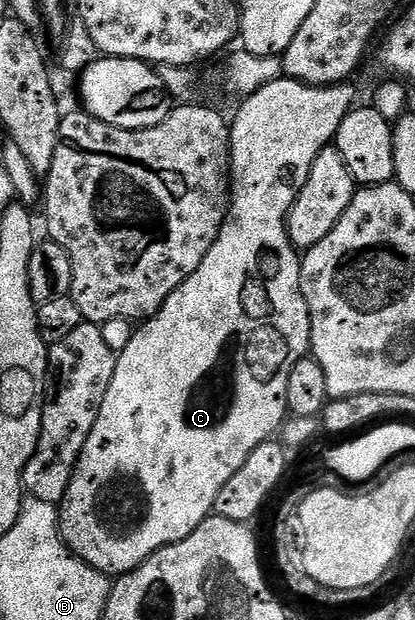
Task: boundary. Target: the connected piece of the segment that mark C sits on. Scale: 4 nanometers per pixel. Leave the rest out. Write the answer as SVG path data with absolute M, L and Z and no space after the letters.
M281 78L262 86L254 94L243 97L239 101L240 109L236 117L231 117L232 130L232 175L230 177L230 203L228 216L224 219L222 230L210 246L210 254L202 258L202 266L178 286L166 298L166 302L158 312L149 316L133 331L130 346L122 350L116 358L114 378L110 382L110 390L106 390L106 398L102 398L102 406L98 414L98 422L94 422L94 430L90 430L90 438L86 438L86 446L82 446L82 454L76 463L74 474L64 492L64 498L58 505L58 527L60 536L68 549L80 560L85 560L94 570L119 578L126 572L133 572L146 558L150 558L167 544L182 542L197 526L213 515L218 490L230 482L230 478L250 458L250 454L262 442L273 439L281 431L288 416L286 406L286 382L290 378L290 370L294 370L294 362L305 359L312 346L310 330L310 314L306 306L306 298L300 289L300 261L298 249L292 245L288 237L288 212L294 206L302 186L306 186L306 178L310 178L310 166L314 158L323 148L329 147L338 134L338 126L342 126L342 118L351 112L357 103L356 92L351 83L345 82L327 88L319 88L316 84L304 84L300 80Z

